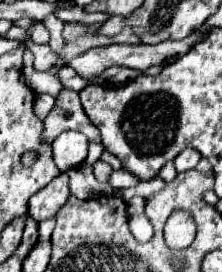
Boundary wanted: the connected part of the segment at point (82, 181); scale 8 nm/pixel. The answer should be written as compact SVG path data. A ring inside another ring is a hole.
M81 164L77 168L70 169L69 188L72 195L80 200L89 199L90 196L112 196L116 190L107 183L99 183L94 174L93 167L89 164Z

